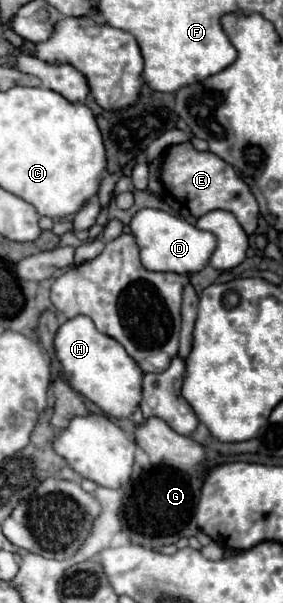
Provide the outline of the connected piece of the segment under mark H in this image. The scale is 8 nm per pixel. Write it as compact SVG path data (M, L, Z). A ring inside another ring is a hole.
M89 317L65 321L55 337L57 357L67 373L69 385L93 401L103 413L115 419L127 419L135 413L143 399L143 371L115 339L99 333Z

